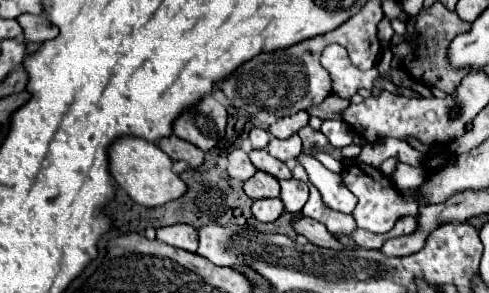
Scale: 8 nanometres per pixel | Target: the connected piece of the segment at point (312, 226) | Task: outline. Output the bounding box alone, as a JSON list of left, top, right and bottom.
[293,216,357,250]

